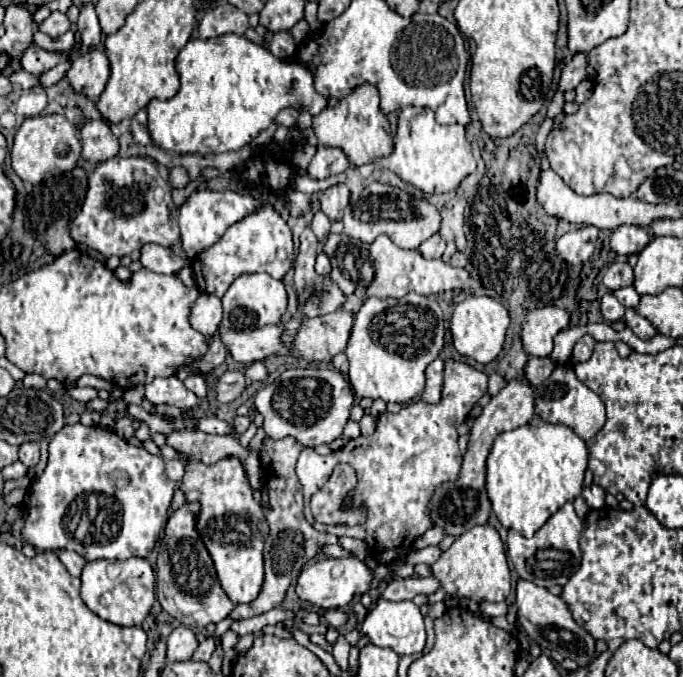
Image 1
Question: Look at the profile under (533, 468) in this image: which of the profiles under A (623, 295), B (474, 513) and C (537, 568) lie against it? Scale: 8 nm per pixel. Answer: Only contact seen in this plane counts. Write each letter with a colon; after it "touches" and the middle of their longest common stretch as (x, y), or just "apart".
A: apart
B: touches (487, 455)
C: touches (542, 524)

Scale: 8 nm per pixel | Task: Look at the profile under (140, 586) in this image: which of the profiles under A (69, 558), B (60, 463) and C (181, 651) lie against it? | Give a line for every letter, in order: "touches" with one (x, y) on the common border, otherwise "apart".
A: touches (82, 568)
B: touches (123, 559)
C: apart

